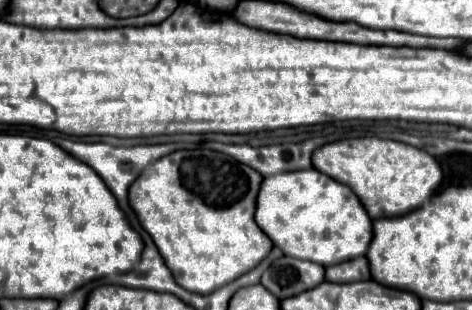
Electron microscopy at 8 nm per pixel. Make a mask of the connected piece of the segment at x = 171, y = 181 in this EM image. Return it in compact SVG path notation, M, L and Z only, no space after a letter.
M197 148L197 150L179 150L163 160L157 160L131 184L129 206L137 214L143 230L153 238L159 254L165 264L171 268L175 282L181 288L187 288L195 294L207 294L223 284L235 280L243 272L249 272L259 264L273 248L273 242L263 234L263 230L255 224L255 196L261 186L261 174L253 168L233 162L225 154Z

